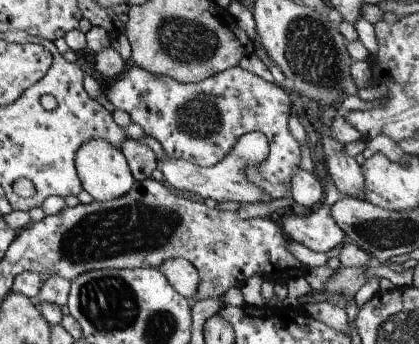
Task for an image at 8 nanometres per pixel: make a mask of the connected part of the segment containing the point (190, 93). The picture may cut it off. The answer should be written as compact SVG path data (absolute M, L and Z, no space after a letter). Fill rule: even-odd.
M130 63L114 80L104 82L105 97L116 109L130 115L131 122L140 124L144 135L152 136L160 142L166 152L166 159L182 159L199 167L211 167L229 155L235 142L244 134L251 132L265 133L269 155L259 166L260 178L248 178L262 187L272 198L290 195L291 178L300 164L299 143L294 139L287 126L291 96L275 83L267 82L241 67L232 67L208 77L199 83L179 83L169 76L152 74L145 68Z

